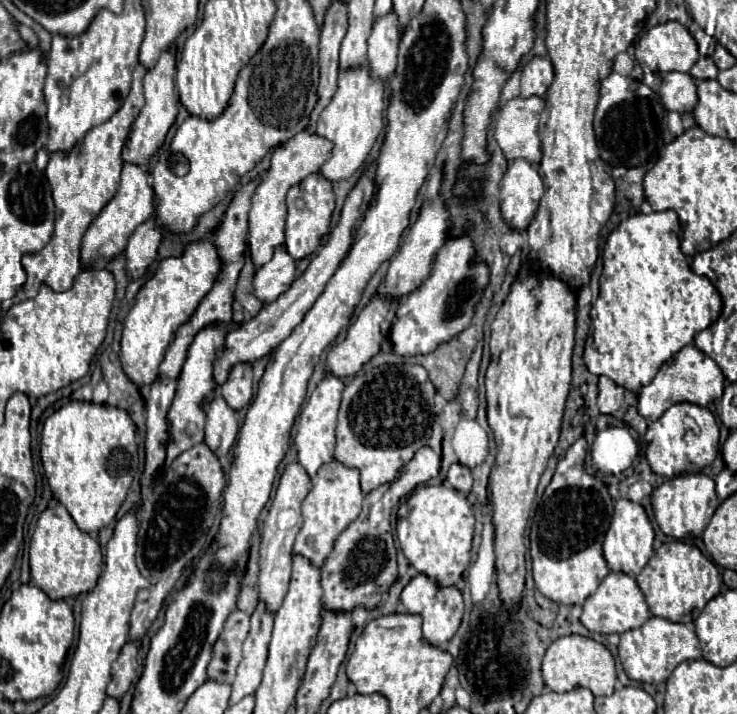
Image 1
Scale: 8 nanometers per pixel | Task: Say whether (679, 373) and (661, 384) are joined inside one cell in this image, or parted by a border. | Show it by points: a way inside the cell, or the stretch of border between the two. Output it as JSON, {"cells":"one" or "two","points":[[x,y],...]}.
{"cells":"one","points":[[666,373]]}

